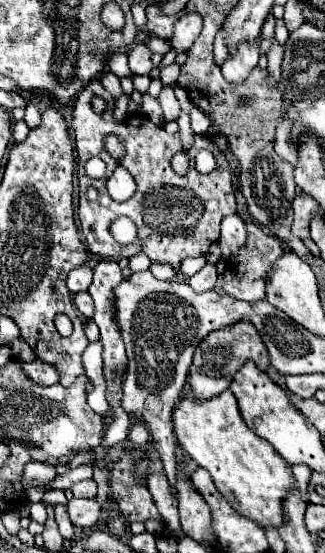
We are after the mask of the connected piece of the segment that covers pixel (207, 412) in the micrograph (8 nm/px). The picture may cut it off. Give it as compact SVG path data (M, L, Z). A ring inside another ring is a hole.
M230 389L222 391L218 397L214 399L194 399L190 397L182 397L174 411L172 411L172 425L174 425L174 435L178 437L178 443L182 445L184 453L190 455L200 467L208 469L216 489L230 501L230 505L244 517L256 521L262 527L278 527L282 525L284 517L282 517L282 501L284 497L292 491L294 485L294 477L292 477L292 469L288 467L288 463L268 445L266 439L260 439L254 431L250 431L244 425L244 419L240 417L236 399L232 395Z

